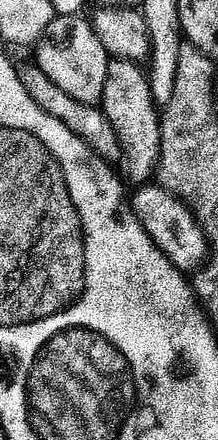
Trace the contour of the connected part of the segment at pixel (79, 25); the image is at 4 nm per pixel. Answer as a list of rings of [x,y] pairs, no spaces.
[[[57,16],[49,24],[42,42],[34,47],[37,68],[49,76],[49,80],[68,93],[74,100],[87,106],[96,105],[93,86],[103,80],[103,69],[106,68],[107,78],[103,82],[103,102],[101,109],[108,124],[118,138],[118,149],[123,150],[127,157],[122,173],[128,179],[136,178],[136,183],[144,183],[152,177],[159,164],[159,149],[161,148],[161,125],[154,94],[145,70],[138,66],[138,61],[130,57],[111,58],[101,40],[95,35],[95,27],[80,16]]]

